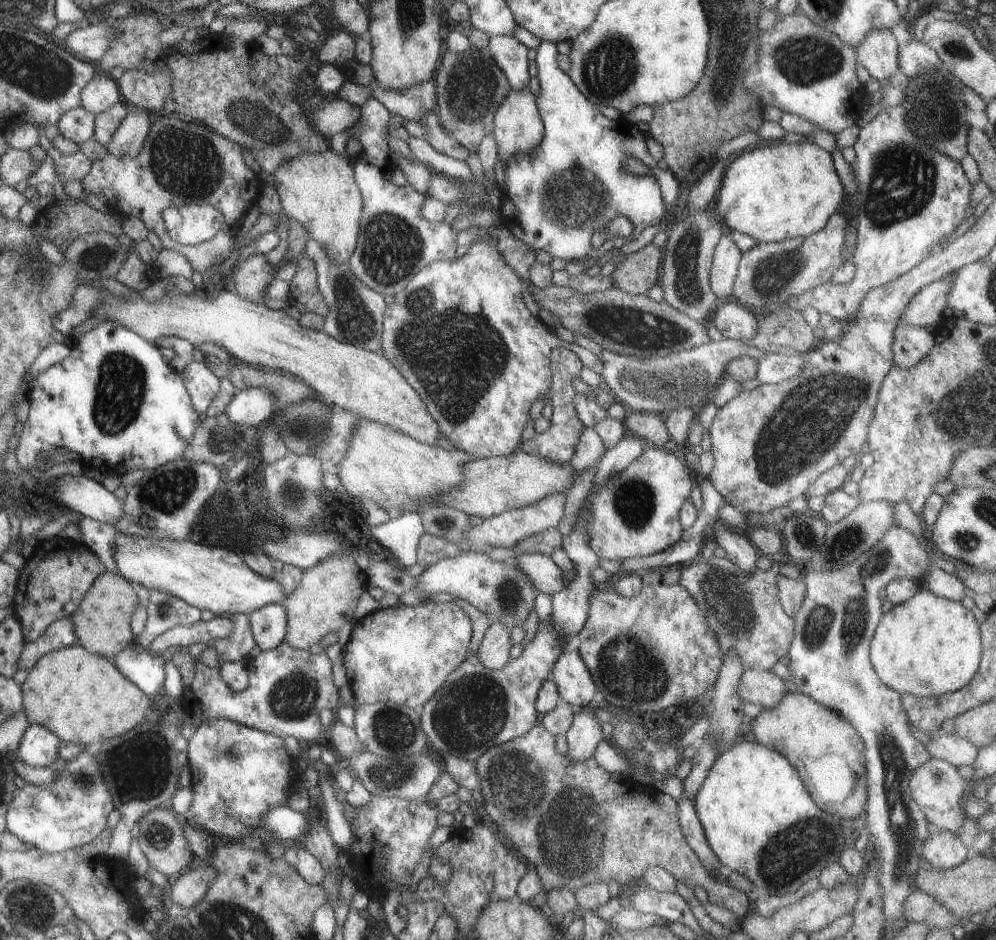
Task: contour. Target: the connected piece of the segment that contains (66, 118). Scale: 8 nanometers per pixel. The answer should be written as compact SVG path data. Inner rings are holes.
M82 106L76 107L64 113L56 125L64 138L70 139L78 145L80 142L86 142L92 138L95 114Z

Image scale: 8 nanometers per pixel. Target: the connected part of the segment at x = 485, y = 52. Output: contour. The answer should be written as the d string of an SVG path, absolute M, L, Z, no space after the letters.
M489 46L477 49L472 48L461 53L451 53L443 51L440 56L437 69L432 81L436 87L436 108L441 127L458 143L461 144L470 154L476 154L478 145L484 137L492 132L495 112L502 101L508 96L511 90L505 72L501 70L499 64L491 55Z

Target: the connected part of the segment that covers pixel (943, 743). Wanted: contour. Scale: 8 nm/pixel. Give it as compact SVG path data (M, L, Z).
M941 727L931 730L930 741L925 744L928 752L935 759L959 766L970 766L978 756L979 748L969 740L942 732Z

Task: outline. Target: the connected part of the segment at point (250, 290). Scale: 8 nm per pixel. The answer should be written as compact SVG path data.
M265 255L238 261L231 270L236 293L242 298L264 304L265 288L275 279L276 267L268 263Z

